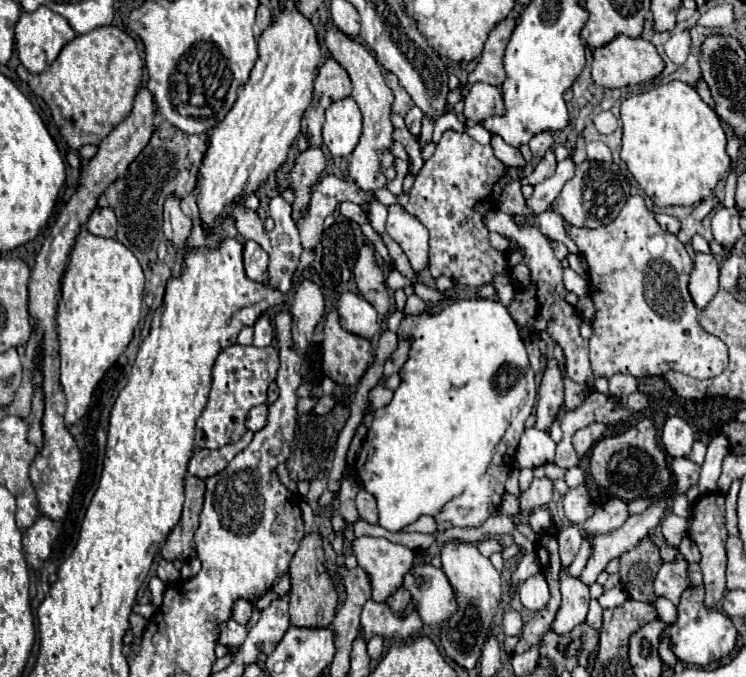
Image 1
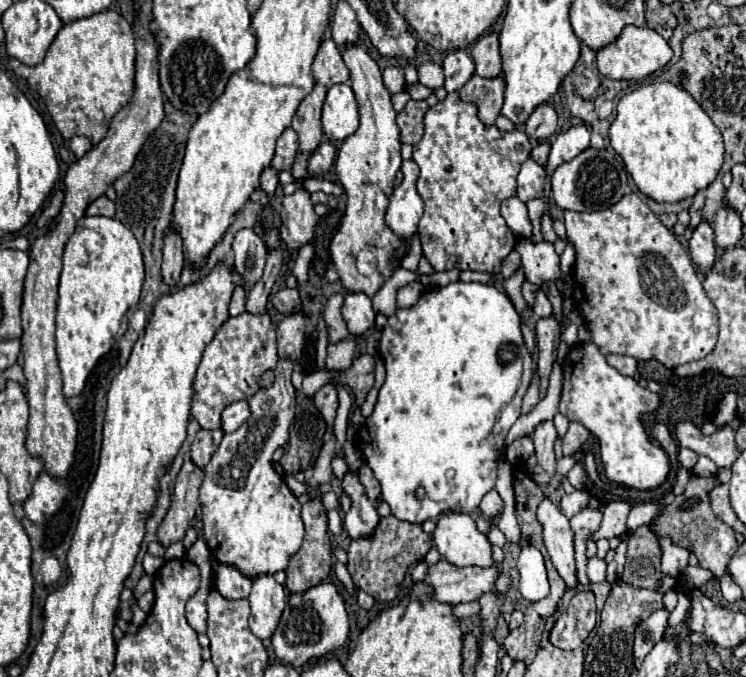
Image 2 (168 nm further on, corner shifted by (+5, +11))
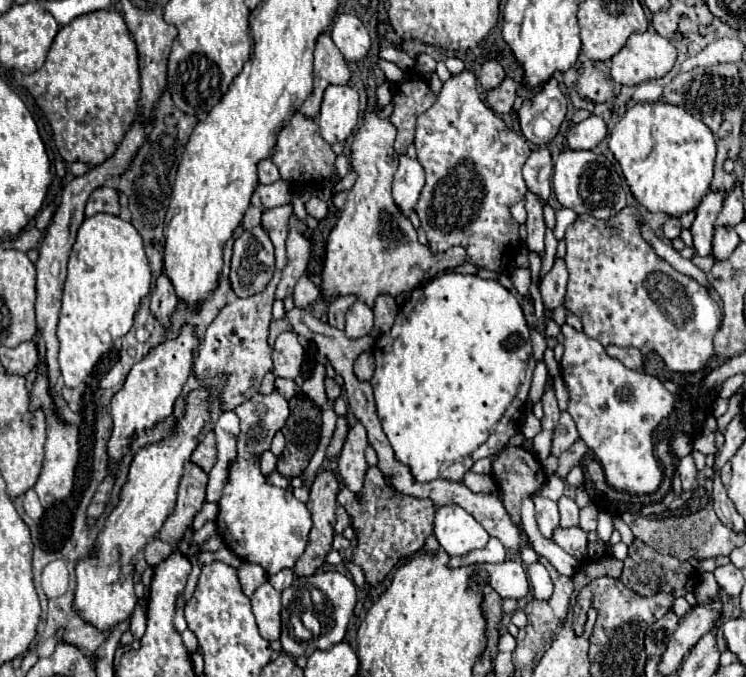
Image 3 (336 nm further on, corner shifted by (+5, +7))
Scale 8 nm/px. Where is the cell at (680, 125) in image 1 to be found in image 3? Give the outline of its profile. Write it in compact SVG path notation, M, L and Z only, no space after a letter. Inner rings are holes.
M635 103L613 127L609 149L619 161L635 199L653 213L663 211L679 217L695 209L709 193L717 153L713 131L679 105Z

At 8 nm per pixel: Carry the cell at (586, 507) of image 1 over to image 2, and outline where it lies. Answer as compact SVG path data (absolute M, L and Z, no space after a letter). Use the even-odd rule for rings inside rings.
M573 491L573 493L565 493L561 497L561 511L571 519L573 515L577 515L581 509L587 507L587 501L589 501L589 495L585 491Z

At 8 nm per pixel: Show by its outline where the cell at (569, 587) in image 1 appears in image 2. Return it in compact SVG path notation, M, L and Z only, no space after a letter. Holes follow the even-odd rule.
M545 497L537 507L537 521L543 527L543 543L551 557L551 563L567 583L567 587L577 585L577 569L573 557L573 531L569 519L559 511L559 507Z

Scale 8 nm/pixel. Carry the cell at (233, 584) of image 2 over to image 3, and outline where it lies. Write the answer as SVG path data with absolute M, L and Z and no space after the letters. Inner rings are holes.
M241 563L237 569L237 577L239 577L241 591L247 597L251 597L253 591L267 581L267 573L259 565L251 565L251 563Z

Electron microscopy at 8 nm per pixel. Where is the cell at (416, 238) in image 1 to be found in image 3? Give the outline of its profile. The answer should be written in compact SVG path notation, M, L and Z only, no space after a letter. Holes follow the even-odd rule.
M401 155L399 169L393 179L393 199L405 217L409 217L415 211L423 185L425 185L425 173L421 163L417 159Z

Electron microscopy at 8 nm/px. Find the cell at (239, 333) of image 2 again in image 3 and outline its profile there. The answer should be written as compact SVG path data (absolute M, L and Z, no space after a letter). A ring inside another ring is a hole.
M283 205L283 207L277 207L277 209L269 209L263 213L261 217L261 223L267 227L269 231L269 237L275 245L275 273L273 273L273 279L269 281L269 285L261 291L261 293L255 293L253 297L245 297L245 299L235 299L233 303L225 305L221 309L221 313L215 317L215 321L207 327L207 333L199 345L199 355L195 359L195 365L193 365L193 373L197 379L209 379L213 375L227 375L225 383L223 383L223 389L221 389L221 411L231 411L235 407L239 407L241 403L249 401L257 391L259 391L259 385L261 385L261 379L265 373L269 373L273 369L273 361L271 361L271 347L269 347L269 323L271 323L271 309L273 309L273 301L275 301L275 289L277 289L277 283L281 279L281 269L285 267L285 239L287 239L287 221L289 221L289 215L293 213L291 205Z

